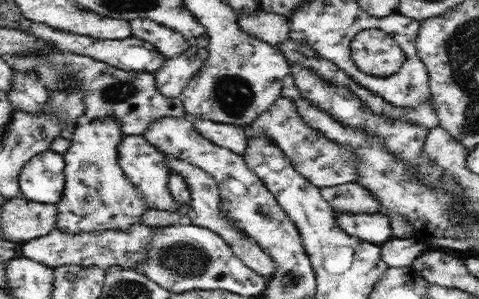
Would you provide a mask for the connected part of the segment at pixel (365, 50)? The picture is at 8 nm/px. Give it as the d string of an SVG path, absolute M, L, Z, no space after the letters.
M364 29L350 43L355 64L367 73L386 76L403 63L404 53L400 45L384 30Z

